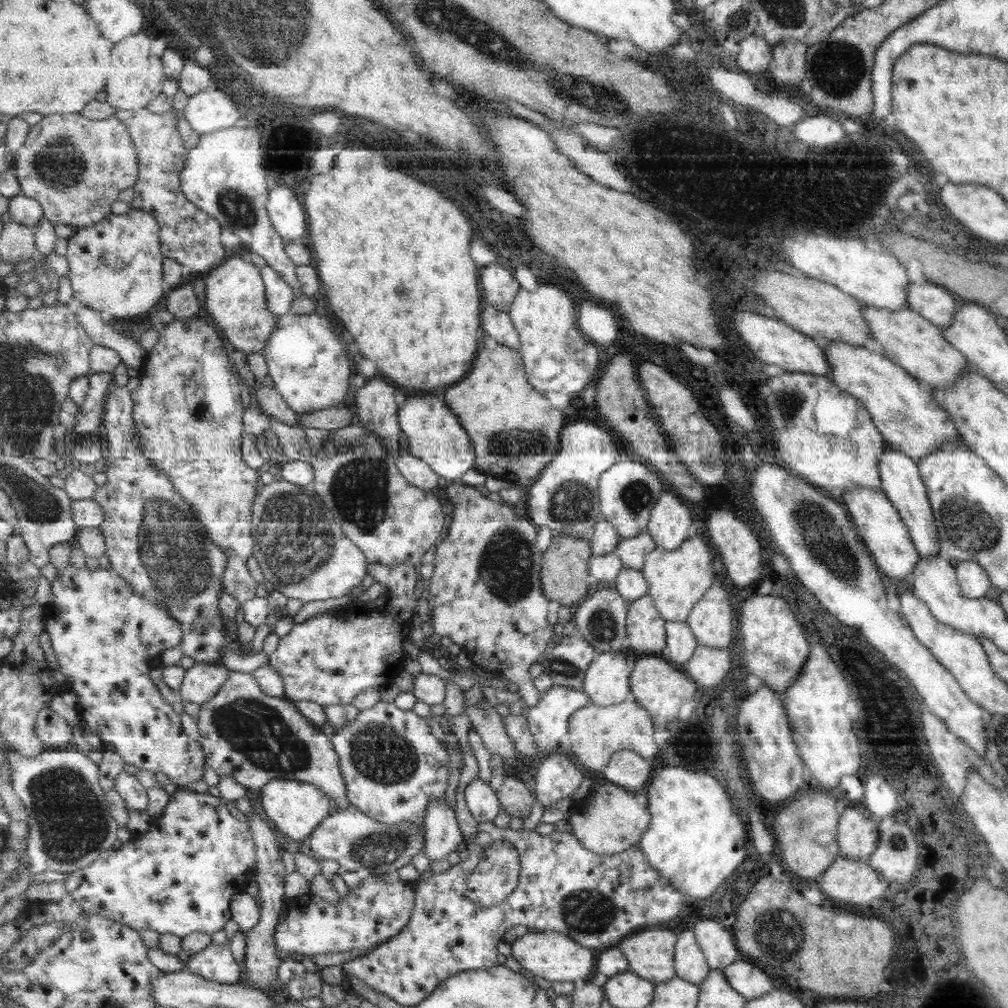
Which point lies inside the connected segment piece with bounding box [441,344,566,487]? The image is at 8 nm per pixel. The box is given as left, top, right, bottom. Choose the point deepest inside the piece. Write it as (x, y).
(514, 428)

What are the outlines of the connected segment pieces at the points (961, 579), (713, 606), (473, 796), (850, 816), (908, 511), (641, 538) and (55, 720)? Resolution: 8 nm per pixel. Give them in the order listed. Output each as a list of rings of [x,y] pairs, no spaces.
[[[958,561],[954,565],[956,581],[964,597],[978,599],[992,592],[990,580],[975,561]]]
[[[717,583],[701,596],[687,622],[697,637],[698,645],[725,648],[731,640],[731,618],[727,590]]]
[[[478,775],[464,790],[466,804],[477,822],[494,821],[501,812],[497,783],[487,783]]]
[[[847,803],[837,821],[835,840],[839,852],[837,856],[867,860],[877,846],[877,822],[865,818],[855,805]]]
[[[883,442],[883,452],[881,452],[881,456],[877,456],[877,471],[879,471],[879,481],[881,481],[879,488],[893,508],[897,510],[897,515],[905,524],[918,556],[927,560],[927,558],[941,554],[937,529],[933,523],[933,512],[929,505],[929,499],[927,499],[927,493],[925,493],[925,485],[919,476],[917,462],[905,454],[897,452],[896,449],[891,449],[888,443]]]
[[[647,528],[639,536],[622,539],[615,551],[621,557],[623,566],[642,570],[647,555],[657,548],[657,543]]]
[[[47,708],[38,717],[37,735],[41,737],[48,749],[66,749],[69,742],[73,740],[73,728],[69,725],[63,716]]]

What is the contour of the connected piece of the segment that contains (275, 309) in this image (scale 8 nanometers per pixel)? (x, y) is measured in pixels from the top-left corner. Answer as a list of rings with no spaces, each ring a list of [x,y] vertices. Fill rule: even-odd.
[[[267,264],[261,269],[265,287],[268,288],[269,309],[276,316],[288,314],[295,297],[295,289],[271,265]]]

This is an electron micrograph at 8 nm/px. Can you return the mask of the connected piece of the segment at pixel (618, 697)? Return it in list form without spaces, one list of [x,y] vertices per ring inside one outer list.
[[[624,650],[597,655],[585,678],[583,691],[597,706],[611,706],[631,699],[632,670]]]

